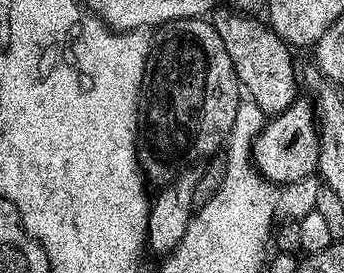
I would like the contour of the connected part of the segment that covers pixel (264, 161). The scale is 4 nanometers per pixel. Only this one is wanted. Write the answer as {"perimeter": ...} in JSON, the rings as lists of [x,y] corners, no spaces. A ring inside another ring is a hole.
{"perimeter":[[[299,98],[284,112],[270,117],[260,127],[255,145],[251,147],[251,158],[259,175],[276,186],[316,175],[319,167],[319,130],[314,107]]]}

